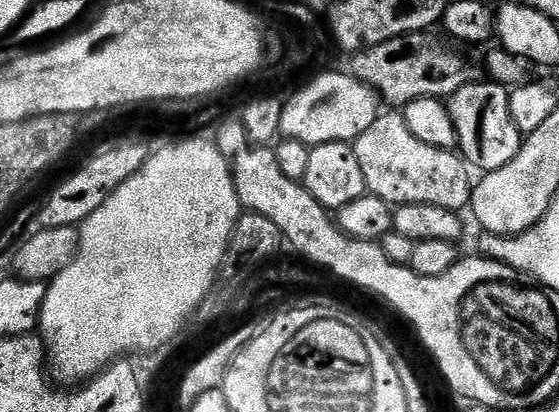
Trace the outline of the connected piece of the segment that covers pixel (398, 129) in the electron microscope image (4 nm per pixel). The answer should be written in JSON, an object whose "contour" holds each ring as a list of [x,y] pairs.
{"contour":[[[396,109],[389,112],[389,115],[381,113],[374,125],[354,140],[358,162],[366,177],[367,194],[376,195],[389,205],[438,205],[463,212],[463,207],[465,210],[469,206],[474,188],[473,180],[468,180],[469,164],[455,150],[443,151],[426,145],[426,141],[418,141],[410,133],[403,114]]]}

